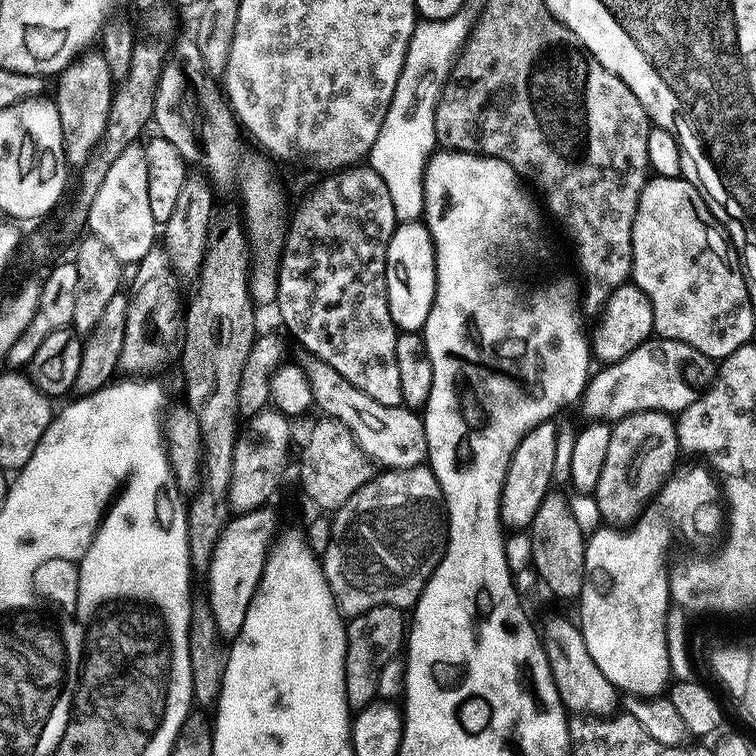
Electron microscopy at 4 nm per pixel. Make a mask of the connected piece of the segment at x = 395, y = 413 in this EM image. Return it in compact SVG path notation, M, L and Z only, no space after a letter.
M302 356L299 357L298 363L308 376L313 405L317 409L320 407L325 417L342 422L348 427L370 460L384 470L419 468L425 463L428 455L426 430L423 419L413 409L382 406L382 402L374 402L370 394L362 394L358 386L346 382L346 378L342 378L342 374L334 370L334 366L322 362L316 356Z

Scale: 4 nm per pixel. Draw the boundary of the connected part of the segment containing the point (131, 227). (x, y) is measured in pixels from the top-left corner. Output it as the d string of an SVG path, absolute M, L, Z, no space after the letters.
M139 143L126 146L126 150L122 150L122 154L118 154L114 166L110 166L106 178L102 178L102 186L98 186L98 194L88 211L86 228L91 235L106 242L114 256L124 266L128 266L128 264L136 266L154 248L158 240L158 225L154 222L154 214L150 214L150 197L146 191L146 152Z

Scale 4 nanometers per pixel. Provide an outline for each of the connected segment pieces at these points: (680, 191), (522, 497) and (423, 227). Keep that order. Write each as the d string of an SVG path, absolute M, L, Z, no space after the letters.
M653 175L641 190L640 197L636 203L634 226L632 227L632 275L630 280L631 283L637 284L640 287L642 294L646 294L646 298L650 298L652 330L659 339L677 340L678 342L687 344L693 353L701 352L702 355L709 356L713 362L719 362L725 356L734 354L734 350L738 350L743 344L749 343L753 339L752 300L748 297L748 287L750 287L750 284L746 279L745 269L738 263L737 257L736 260L732 257L732 248L728 245L727 238L720 233L720 228L716 225L715 218L712 217L713 209L710 207L709 201L706 199L703 191L691 179L689 179L690 181L684 179L680 176L666 178L665 176Z
M543 420L537 428L531 428L526 433L522 442L518 442L518 450L514 450L500 495L500 522L505 529L527 529L531 525L542 498L553 487L554 458L558 439L554 425L552 420Z
M420 220L397 223L394 234L386 250L386 286L388 287L388 309L390 318L400 332L420 332L432 309L436 293L436 247L432 244L432 235L428 233L427 224Z

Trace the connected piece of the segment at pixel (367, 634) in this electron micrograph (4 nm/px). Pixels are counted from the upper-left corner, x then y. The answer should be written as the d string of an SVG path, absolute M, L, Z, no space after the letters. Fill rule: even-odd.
M394 604L386 606L374 606L362 614L352 616L347 621L348 645L346 646L346 658L344 659L344 689L346 690L346 702L353 713L361 712L368 704L377 699L379 690L379 676L383 667L391 659L399 657L406 644L406 616L401 609Z

